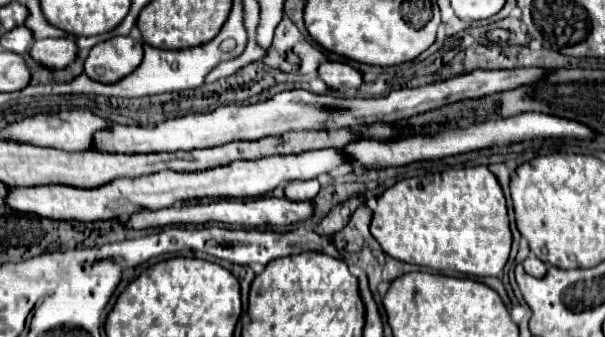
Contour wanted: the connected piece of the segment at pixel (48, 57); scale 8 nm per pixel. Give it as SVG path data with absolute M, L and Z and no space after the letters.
M73 38L35 40L29 56L45 68L67 68L77 58L77 46Z

